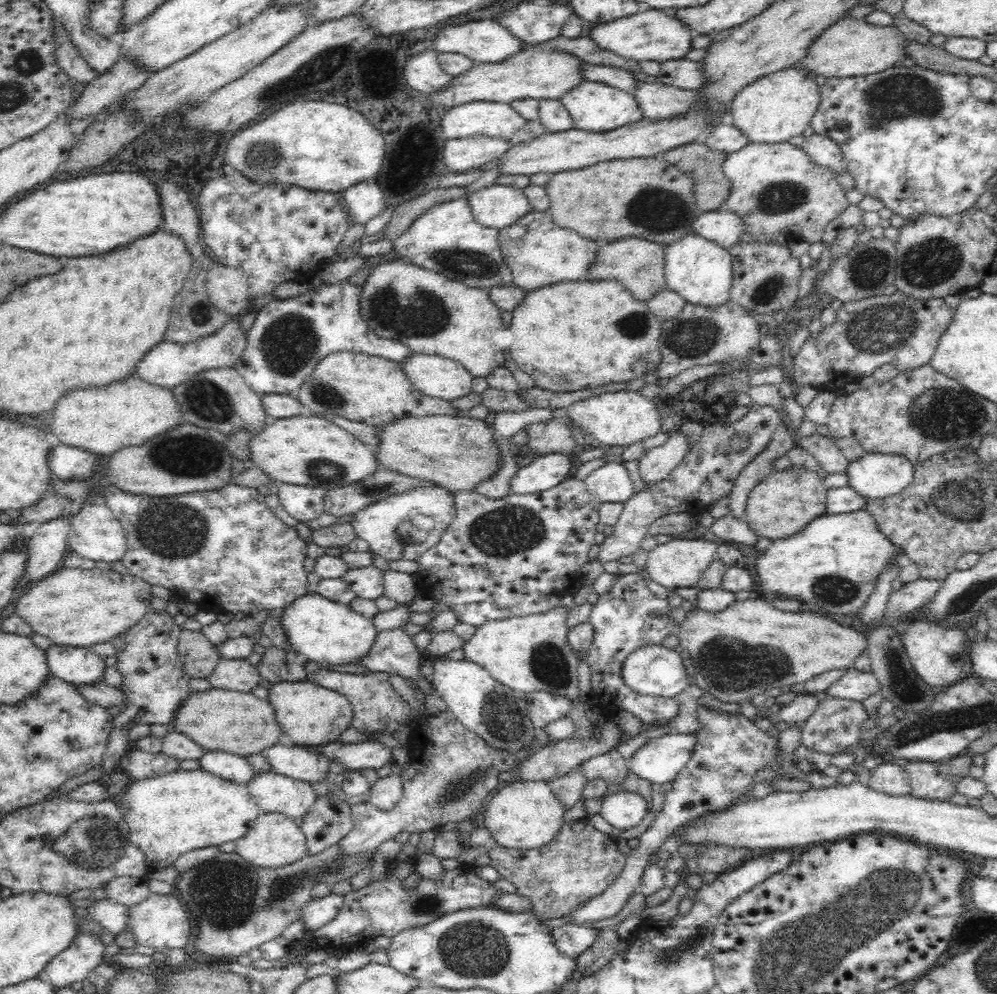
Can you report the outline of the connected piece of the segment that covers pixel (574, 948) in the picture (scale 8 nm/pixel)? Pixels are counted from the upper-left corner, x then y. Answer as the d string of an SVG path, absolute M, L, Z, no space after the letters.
M567 924L551 930L553 943L564 955L575 959L581 952L588 951L597 937L596 929L583 925Z

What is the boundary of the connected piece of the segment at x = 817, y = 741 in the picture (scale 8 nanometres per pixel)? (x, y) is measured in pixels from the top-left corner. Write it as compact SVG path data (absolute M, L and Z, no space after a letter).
M822 695L814 712L802 722L802 745L818 753L842 753L857 744L862 722L866 719L867 712L861 702Z

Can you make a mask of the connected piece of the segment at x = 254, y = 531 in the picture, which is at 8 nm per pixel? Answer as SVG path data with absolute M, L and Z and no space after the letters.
M230 482L213 491L154 497L108 486L102 495L126 533L128 550L121 561L128 572L151 585L165 586L177 594L182 604L195 604L200 611L243 612L251 616L262 610L285 608L307 593L303 561L308 556L308 541L298 535L296 527L278 519L266 505L265 496L254 487Z

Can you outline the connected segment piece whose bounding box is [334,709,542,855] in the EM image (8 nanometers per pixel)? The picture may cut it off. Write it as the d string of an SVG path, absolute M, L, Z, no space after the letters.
M449 709L441 711L436 715L431 715L422 724L411 724L411 733L406 747L408 750L408 762L401 771L403 784L402 798L392 810L380 810L376 808L366 797L363 803L351 805L351 817L353 827L336 844L341 849L341 854L372 854L376 852L378 846L386 840L393 840L399 832L424 832L436 829L446 822L457 822L473 818L476 812L482 812L486 808L486 803L500 783L498 774L508 771L514 766L518 766L530 756L535 750L542 746L538 743L531 743L526 749L519 752L507 753L502 749L496 749L487 744L475 732L466 728Z

